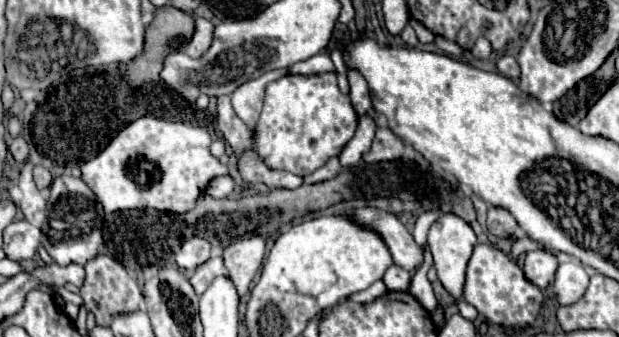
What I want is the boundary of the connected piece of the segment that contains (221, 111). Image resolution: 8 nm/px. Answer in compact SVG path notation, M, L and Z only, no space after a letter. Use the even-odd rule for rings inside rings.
M288 74L266 88L264 108L260 122L254 132L250 132L230 106L230 96L218 98L216 114L218 130L224 134L226 142L240 156L246 148L256 144L262 160L270 168L288 170L298 176L308 176L320 166L324 166L332 156L338 156L348 140L356 132L358 116L352 108L350 96L342 94L336 84L336 74L312 74L294 76Z

